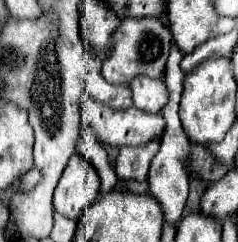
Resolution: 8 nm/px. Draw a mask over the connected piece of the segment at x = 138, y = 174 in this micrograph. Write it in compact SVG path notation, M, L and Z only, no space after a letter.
M150 140L144 146L138 148L120 148L120 156L116 162L116 174L120 180L146 180L150 162L154 154L158 152L160 140Z

